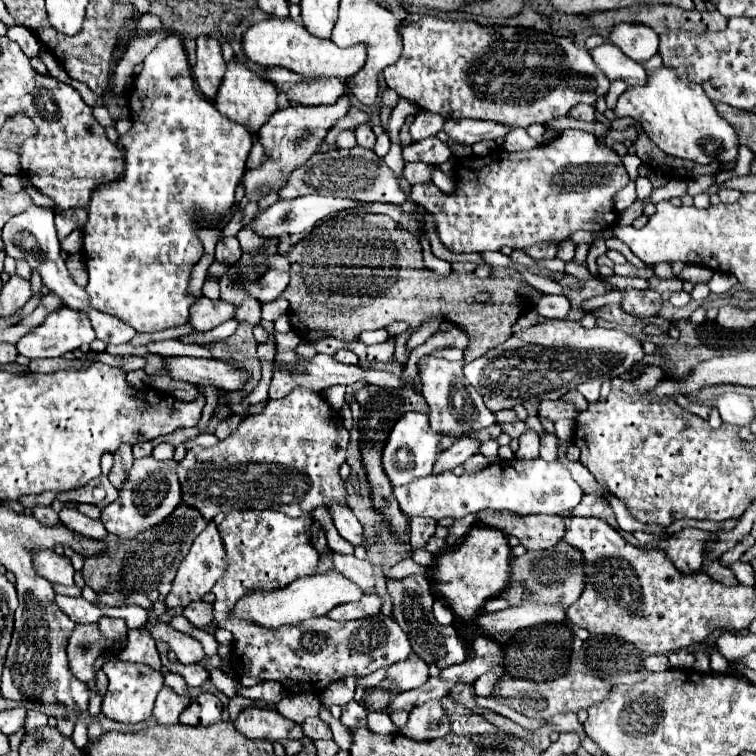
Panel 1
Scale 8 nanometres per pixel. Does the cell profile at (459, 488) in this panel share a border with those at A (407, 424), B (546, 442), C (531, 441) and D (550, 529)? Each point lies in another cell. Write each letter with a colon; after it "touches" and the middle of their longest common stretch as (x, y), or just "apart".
A: touches (412, 479)
B: touches (546, 459)
C: touches (526, 458)
D: touches (508, 511)

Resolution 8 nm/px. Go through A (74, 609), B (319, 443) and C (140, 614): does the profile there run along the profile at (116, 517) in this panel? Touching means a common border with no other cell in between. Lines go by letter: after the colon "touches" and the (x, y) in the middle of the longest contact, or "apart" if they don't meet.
A: apart
B: touches (179, 481)
C: apart

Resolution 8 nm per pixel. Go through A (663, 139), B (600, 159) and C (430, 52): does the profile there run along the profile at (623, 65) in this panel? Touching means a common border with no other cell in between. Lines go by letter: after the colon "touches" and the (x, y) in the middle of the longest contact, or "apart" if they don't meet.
A: touches (640, 84)
B: apart
C: touches (598, 67)

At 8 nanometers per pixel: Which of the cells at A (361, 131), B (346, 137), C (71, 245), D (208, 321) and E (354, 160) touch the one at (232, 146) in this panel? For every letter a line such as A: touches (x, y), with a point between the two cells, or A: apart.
A: apart
B: apart
C: touches (83, 240)
D: touches (190, 309)
E: apart

